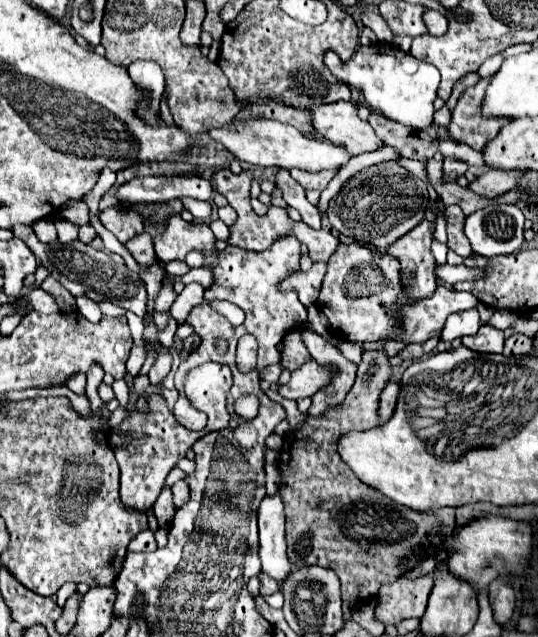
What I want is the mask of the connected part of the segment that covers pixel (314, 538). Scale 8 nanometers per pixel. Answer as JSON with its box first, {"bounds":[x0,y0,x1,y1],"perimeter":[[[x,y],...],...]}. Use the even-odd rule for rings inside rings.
{"bounds":[279,351,457,607],"perimeter":[[[365,351],[359,363],[355,385],[347,393],[345,401],[341,405],[327,409],[321,417],[307,417],[301,429],[295,431],[295,437],[293,437],[293,431],[285,437],[283,449],[279,451],[279,469],[281,469],[279,495],[283,499],[285,517],[287,517],[285,527],[287,527],[289,561],[297,567],[319,565],[319,567],[333,569],[341,581],[341,599],[345,607],[353,607],[355,603],[373,597],[381,583],[397,581],[405,571],[411,571],[417,563],[421,563],[427,555],[435,551],[435,545],[431,545],[431,535],[441,529],[447,535],[457,525],[455,509],[445,507],[439,511],[423,513],[423,511],[397,505],[387,497],[379,497],[379,493],[373,491],[363,481],[359,481],[359,477],[349,469],[349,465],[345,465],[343,459],[337,455],[337,441],[343,433],[367,431],[381,425],[379,413],[377,413],[379,395],[383,387],[389,383],[391,375],[393,371],[385,351]]]}

